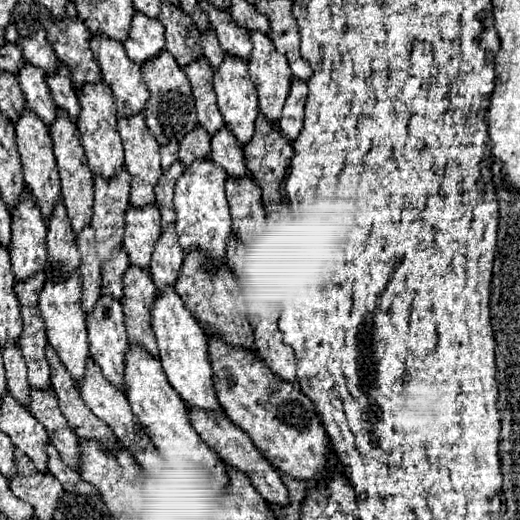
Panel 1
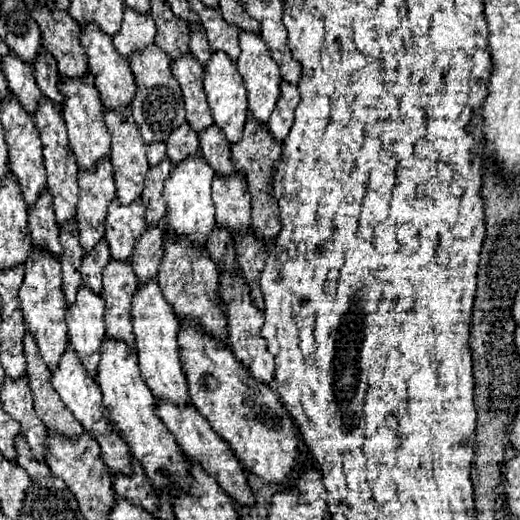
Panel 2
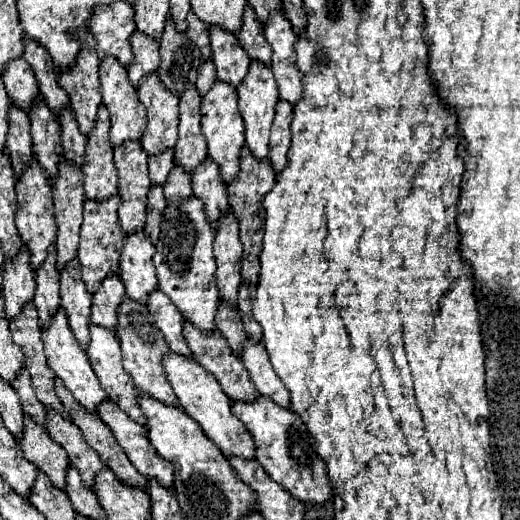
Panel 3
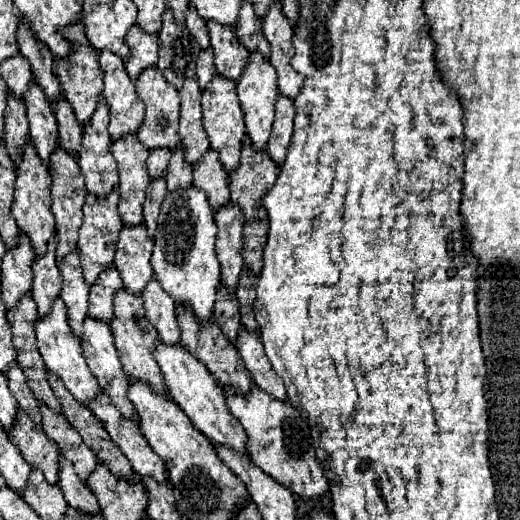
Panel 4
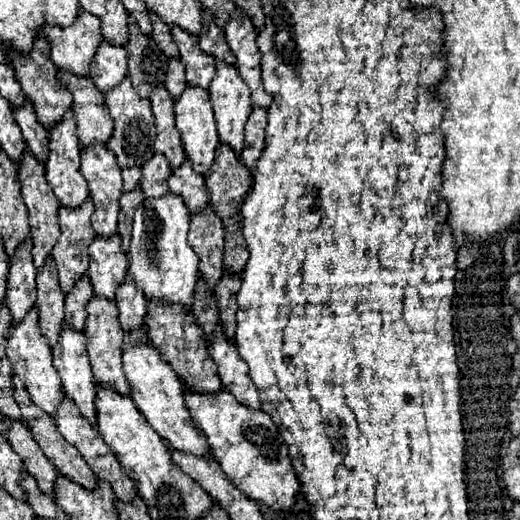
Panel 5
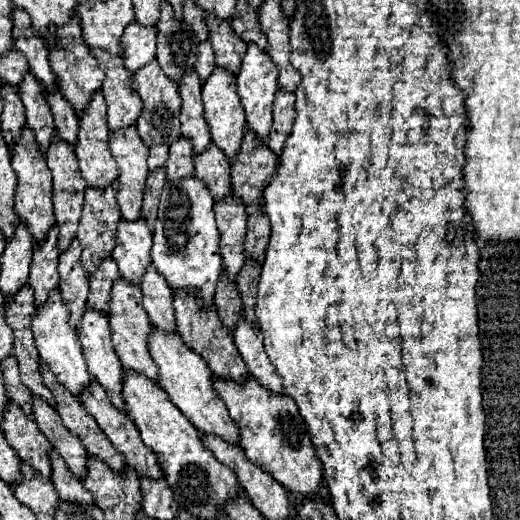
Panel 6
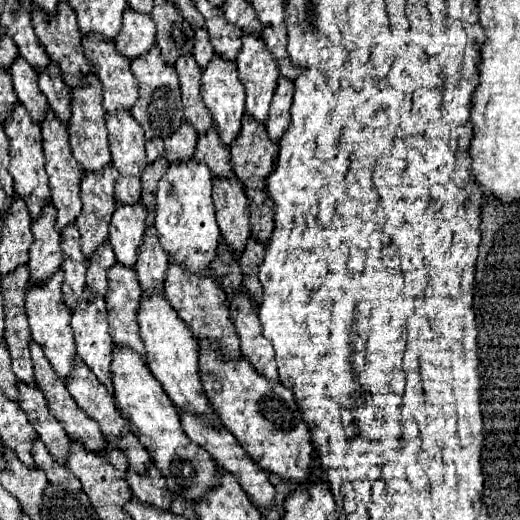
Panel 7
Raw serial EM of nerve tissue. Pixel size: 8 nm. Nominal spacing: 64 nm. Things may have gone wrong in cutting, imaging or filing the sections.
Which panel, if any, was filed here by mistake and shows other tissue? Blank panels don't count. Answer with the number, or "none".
none

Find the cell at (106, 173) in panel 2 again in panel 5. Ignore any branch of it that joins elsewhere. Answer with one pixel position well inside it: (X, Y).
(71, 252)

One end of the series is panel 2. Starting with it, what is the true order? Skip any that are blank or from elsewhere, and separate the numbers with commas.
2, 1, 7, 5, 6, 4, 3

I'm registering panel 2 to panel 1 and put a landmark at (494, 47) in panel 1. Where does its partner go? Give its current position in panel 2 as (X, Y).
(485, 63)

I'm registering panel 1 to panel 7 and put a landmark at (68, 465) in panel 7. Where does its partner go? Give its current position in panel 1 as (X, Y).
(89, 477)

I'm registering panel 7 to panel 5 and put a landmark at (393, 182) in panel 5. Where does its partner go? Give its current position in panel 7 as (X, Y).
(418, 163)

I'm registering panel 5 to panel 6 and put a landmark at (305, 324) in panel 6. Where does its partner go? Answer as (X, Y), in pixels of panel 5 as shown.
(283, 346)

